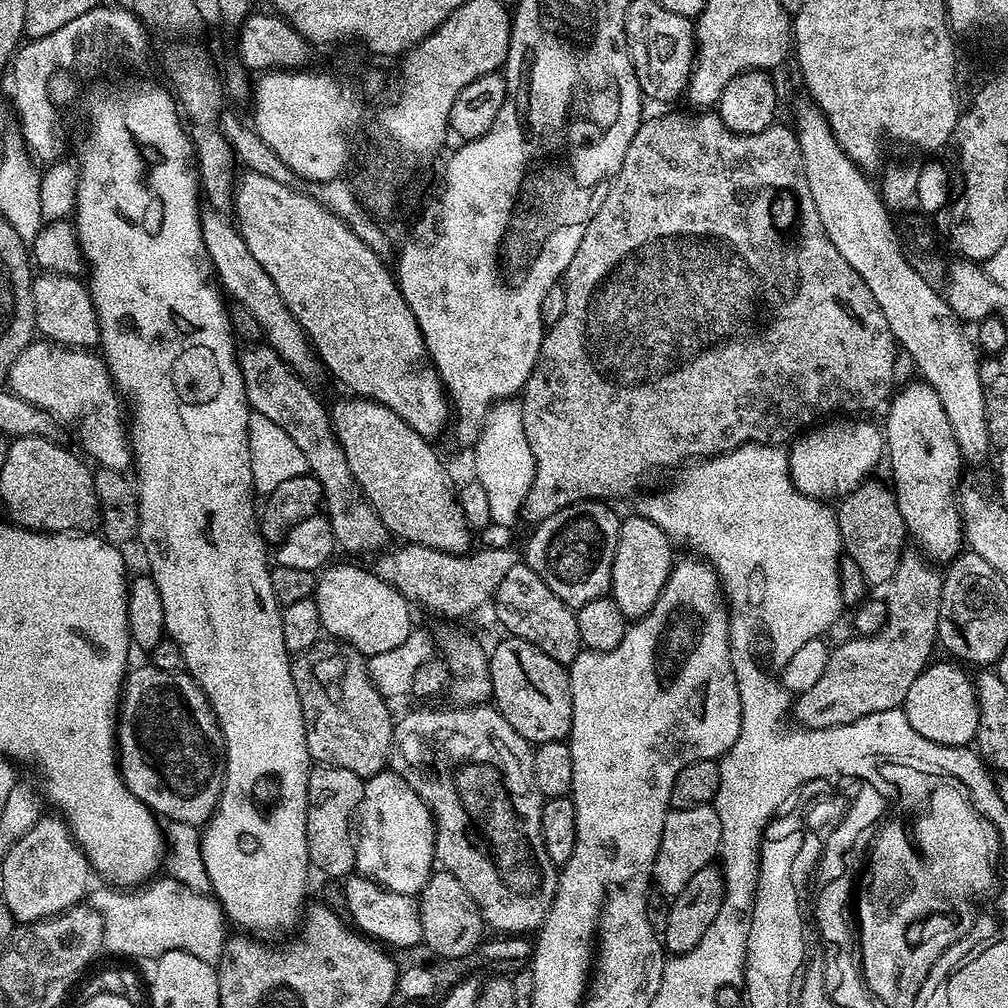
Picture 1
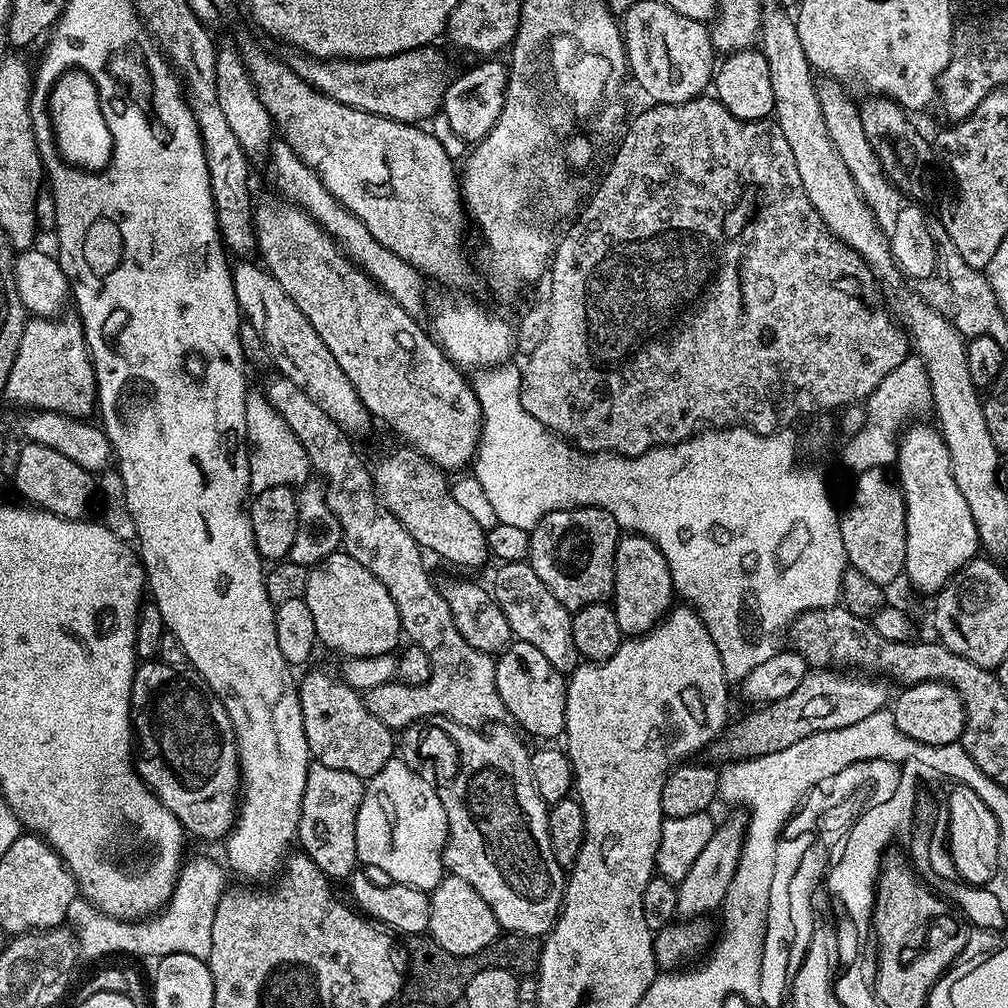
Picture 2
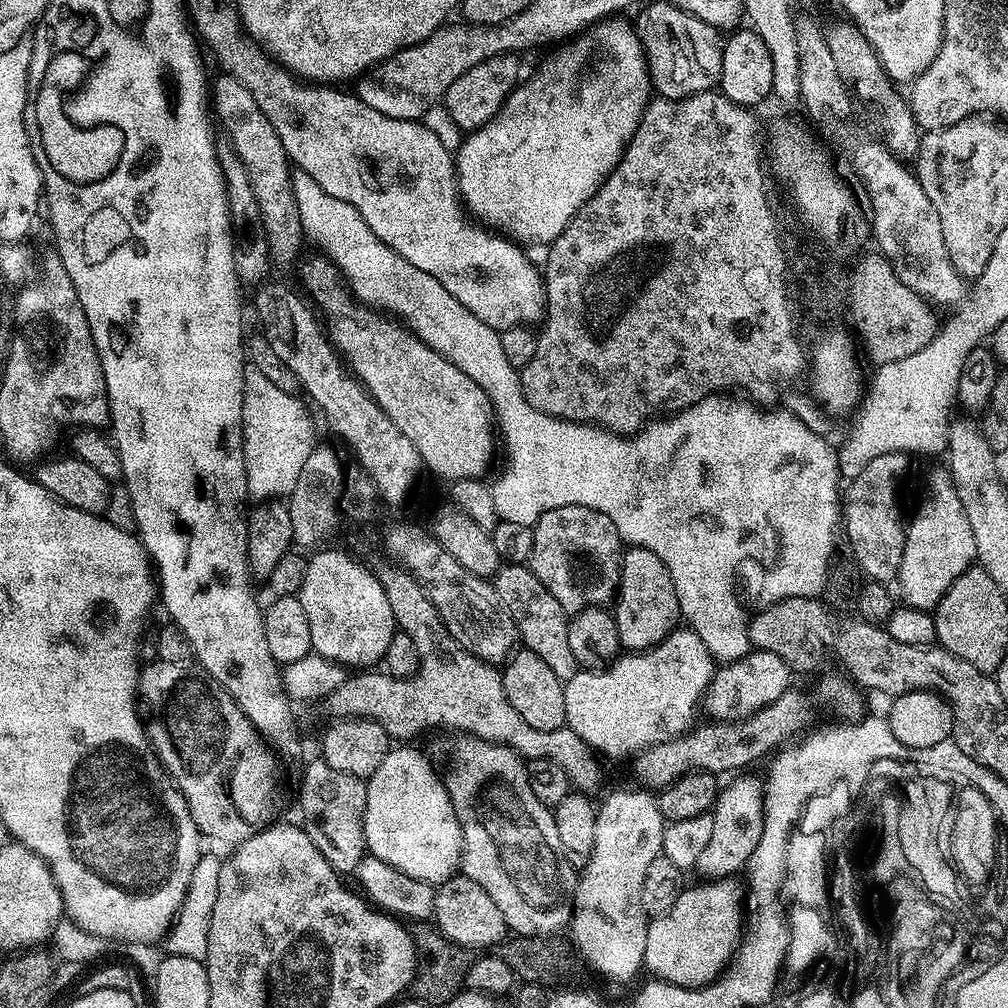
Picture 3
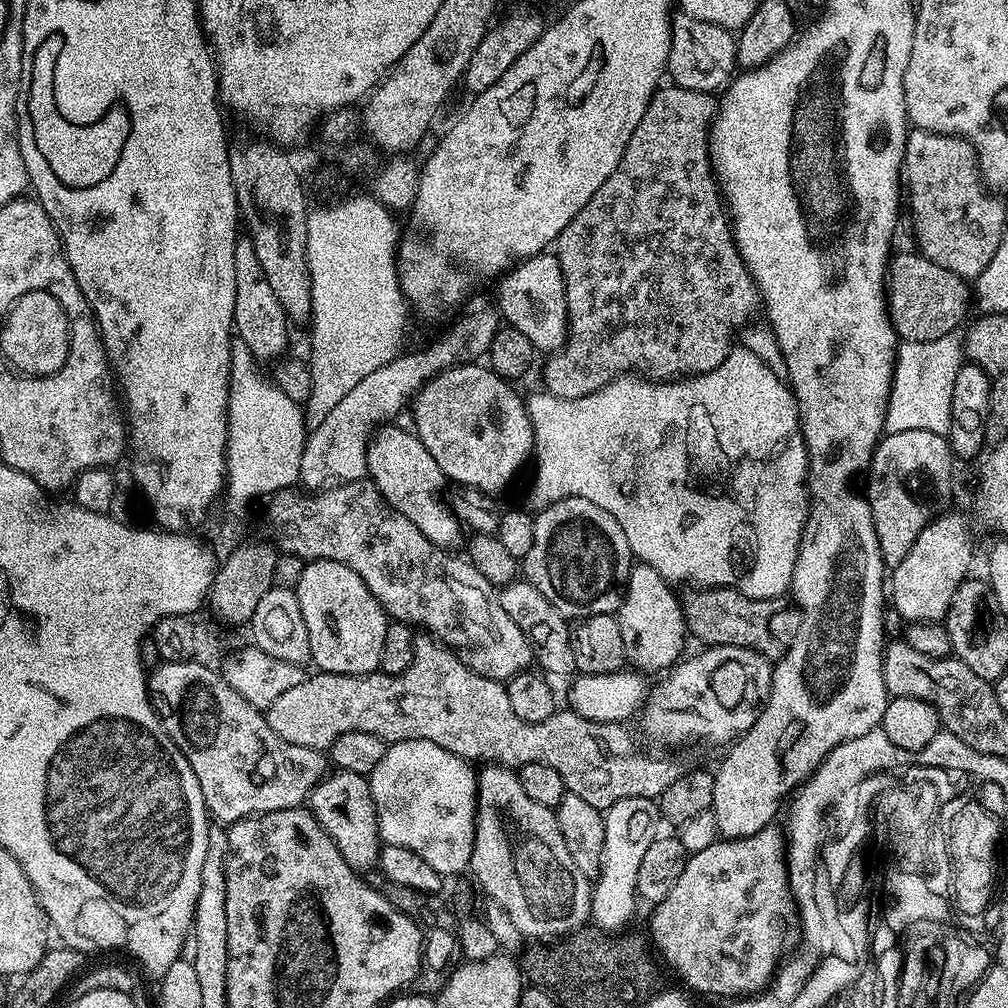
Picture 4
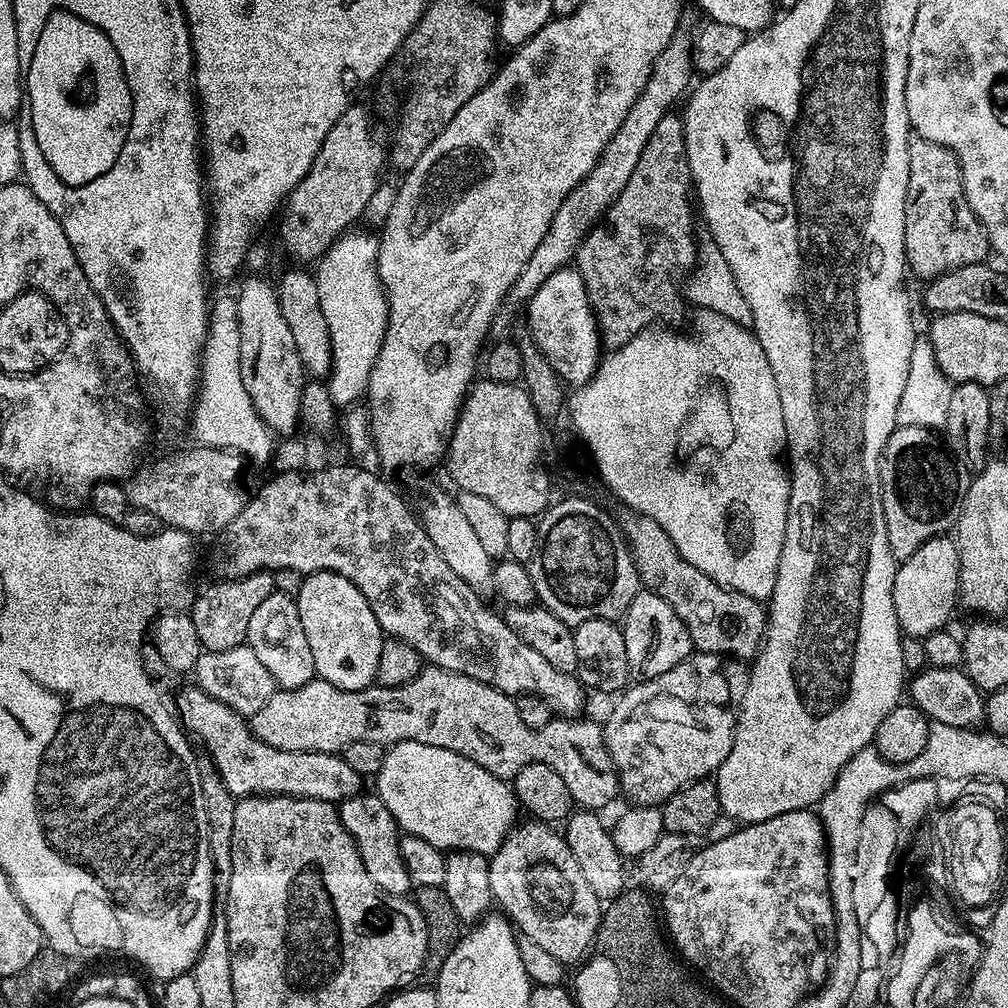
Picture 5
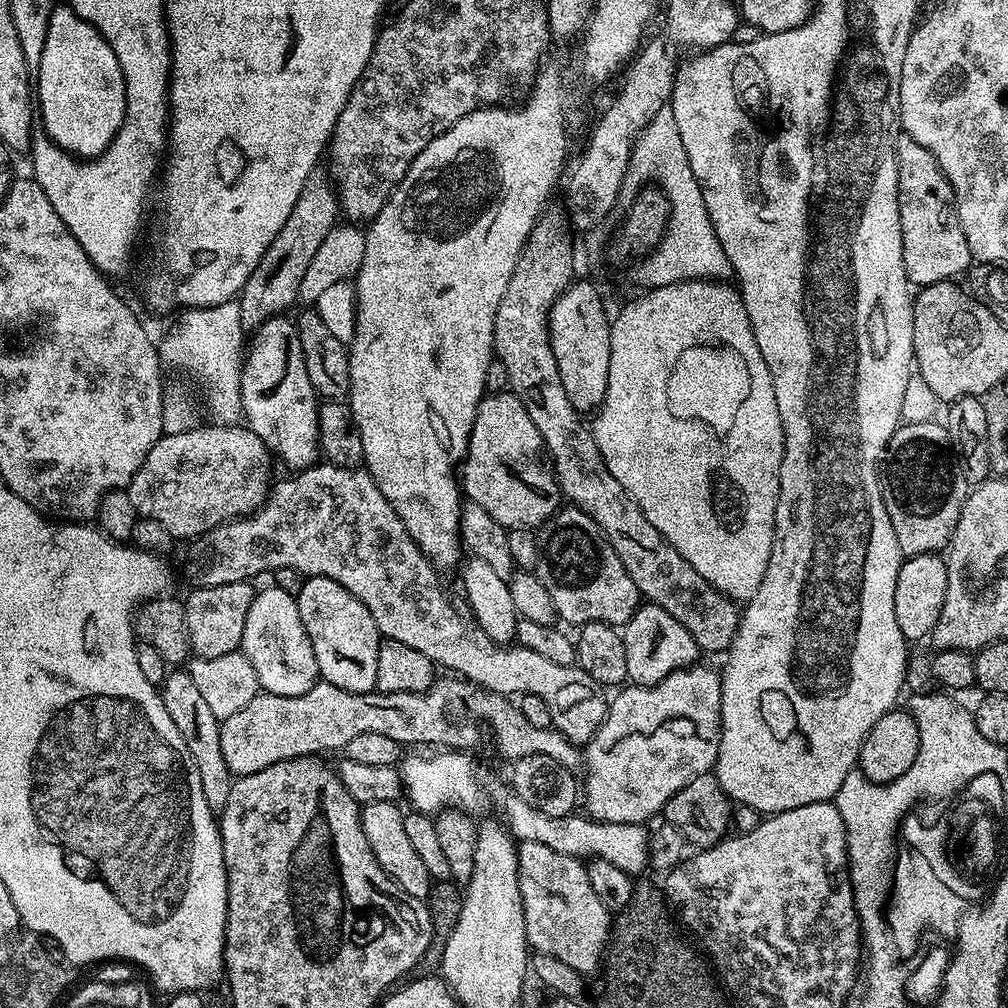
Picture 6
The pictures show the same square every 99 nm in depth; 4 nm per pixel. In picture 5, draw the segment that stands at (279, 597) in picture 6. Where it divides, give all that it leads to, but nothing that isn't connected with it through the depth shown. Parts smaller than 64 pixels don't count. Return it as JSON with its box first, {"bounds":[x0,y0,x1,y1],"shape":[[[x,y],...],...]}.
{"bounds":[246,590,316,689],"shape":[[[273,590],[266,598],[266,602],[262,602],[262,606],[258,606],[258,610],[254,610],[254,615],[250,618],[246,643],[254,650],[254,654],[258,654],[262,666],[266,666],[266,670],[270,670],[270,674],[281,689],[297,688],[310,682],[316,676],[314,653],[310,650],[310,641],[306,639],[306,630],[302,630],[302,618],[298,618],[298,606],[293,597]]]}

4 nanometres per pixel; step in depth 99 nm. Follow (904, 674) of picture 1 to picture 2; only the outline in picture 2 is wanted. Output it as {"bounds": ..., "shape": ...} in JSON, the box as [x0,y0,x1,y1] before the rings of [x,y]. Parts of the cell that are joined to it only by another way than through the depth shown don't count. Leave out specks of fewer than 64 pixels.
{"bounds":[710,670,890,762],"shape":[[[809,670],[806,678],[802,678],[802,682],[798,682],[798,687],[791,694],[786,694],[786,698],[778,698],[757,707],[760,708],[757,712],[742,717],[737,724],[736,721],[729,723],[718,739],[712,741],[710,752],[713,752],[720,762],[748,760],[751,756],[765,756],[774,754],[778,750],[786,750],[820,732],[854,726],[854,722],[862,722],[862,718],[870,718],[870,714],[885,711],[889,707],[890,696],[888,700],[887,686],[889,687],[883,679],[873,678],[868,674],[849,674],[844,670]]]}

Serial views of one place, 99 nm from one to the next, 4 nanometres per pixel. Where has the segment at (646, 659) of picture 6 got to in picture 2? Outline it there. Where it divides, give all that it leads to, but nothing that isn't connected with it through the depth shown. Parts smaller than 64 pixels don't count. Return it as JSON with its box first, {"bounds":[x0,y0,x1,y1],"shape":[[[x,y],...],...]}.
{"bounds":[610,534,673,638],"shape":[[[639,534],[621,535],[616,544],[616,585],[612,588],[610,603],[616,612],[621,633],[628,638],[651,632],[673,607],[670,566],[650,538]]]}

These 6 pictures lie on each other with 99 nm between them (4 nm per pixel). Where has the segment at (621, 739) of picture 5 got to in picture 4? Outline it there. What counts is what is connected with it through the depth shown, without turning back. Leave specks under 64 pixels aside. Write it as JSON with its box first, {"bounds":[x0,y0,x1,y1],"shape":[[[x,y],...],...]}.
{"bounds":[638,644,774,750],"shape":[[[725,644],[700,651],[704,652],[681,659],[645,699],[638,721],[656,744],[669,744],[672,750],[695,740],[727,745],[754,726],[762,702],[768,698],[774,664],[767,656],[749,648]]]}

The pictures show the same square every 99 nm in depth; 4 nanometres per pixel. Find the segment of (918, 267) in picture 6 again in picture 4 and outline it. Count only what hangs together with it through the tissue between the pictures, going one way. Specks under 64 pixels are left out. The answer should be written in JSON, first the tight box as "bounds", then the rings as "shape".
{"bounds":[902,127,1006,278],"shape":[[[913,127],[904,143],[902,180],[906,185],[906,200],[912,203],[912,228],[916,231],[919,255],[930,262],[965,278],[975,278],[990,266],[998,242],[1006,235],[1004,228],[1004,204],[999,195],[990,195],[982,183],[980,163],[974,146],[961,136],[947,136],[941,132],[927,132],[925,128]]]}

